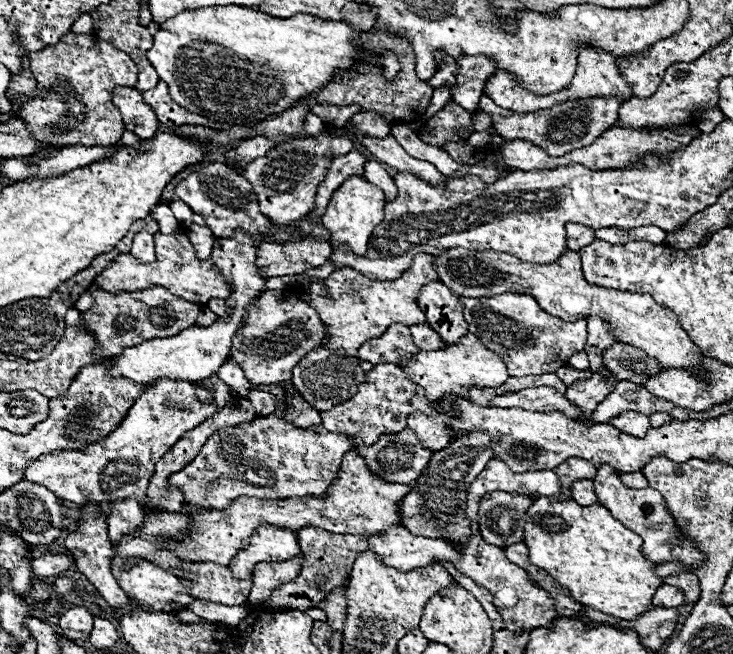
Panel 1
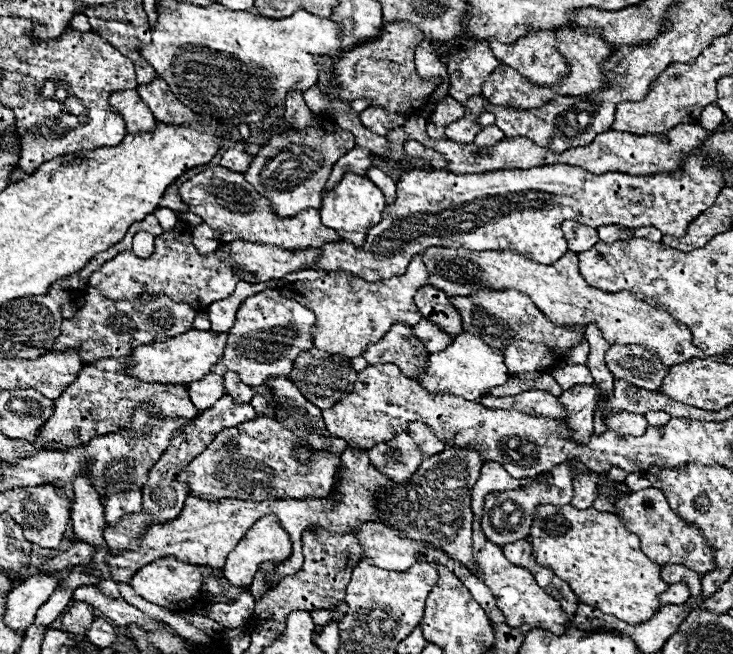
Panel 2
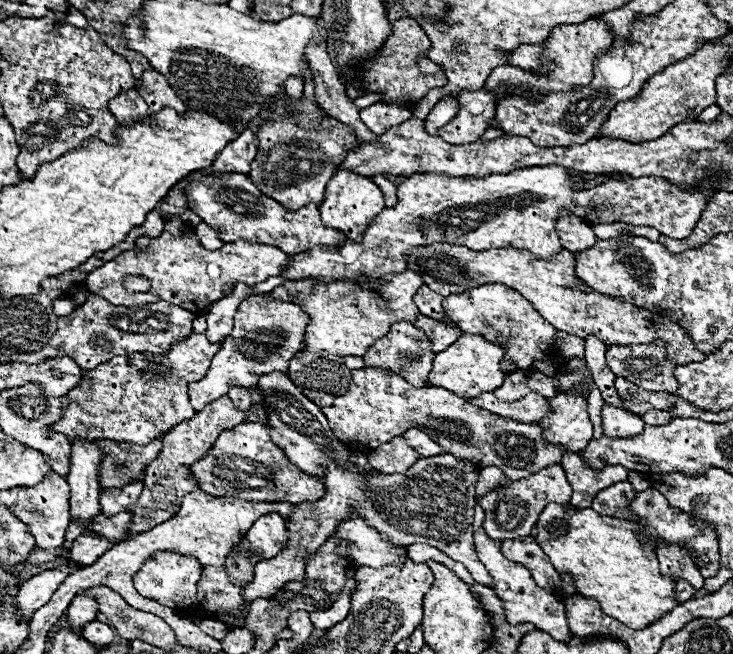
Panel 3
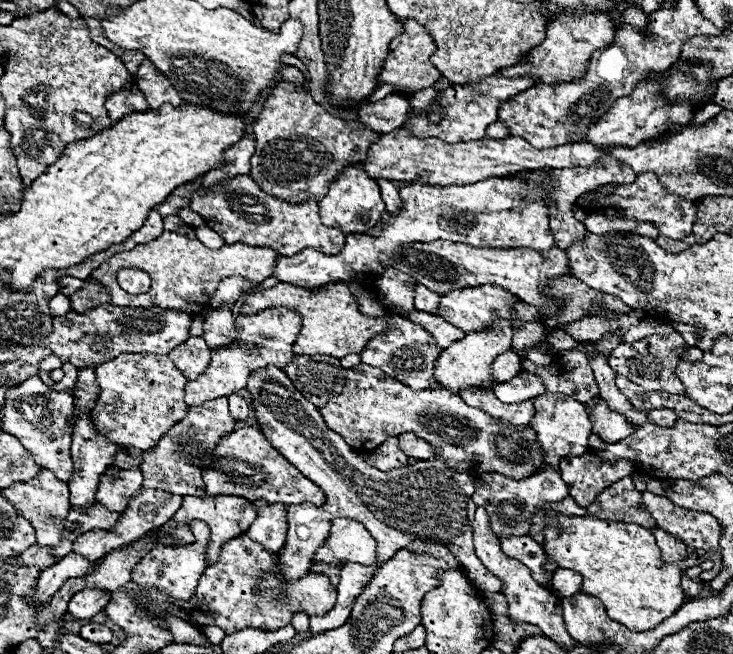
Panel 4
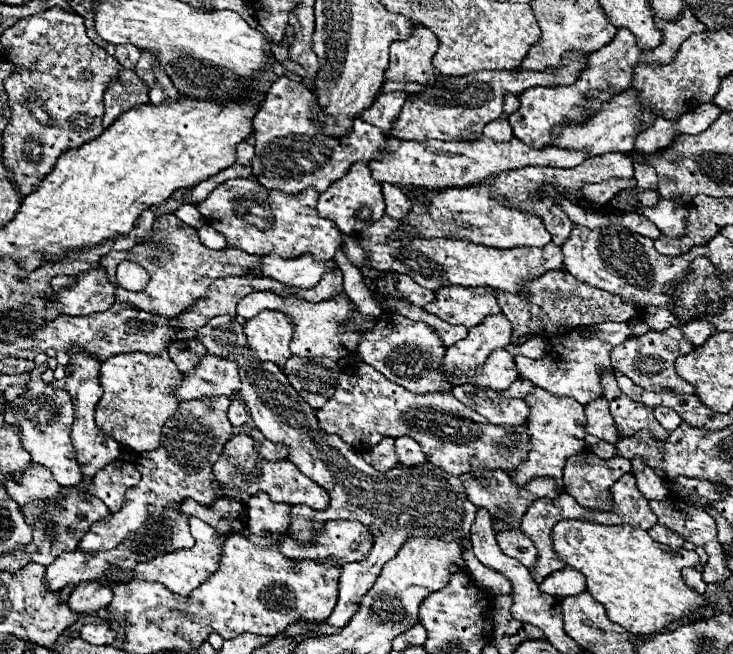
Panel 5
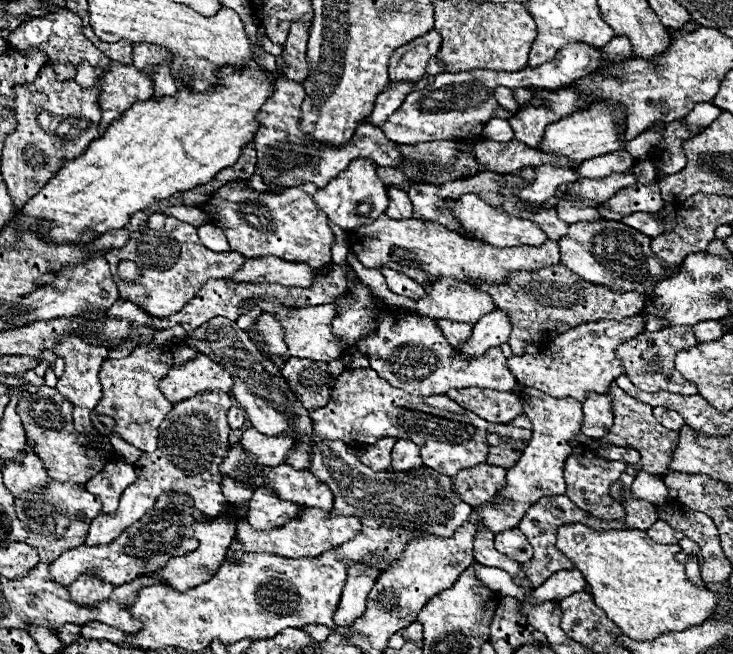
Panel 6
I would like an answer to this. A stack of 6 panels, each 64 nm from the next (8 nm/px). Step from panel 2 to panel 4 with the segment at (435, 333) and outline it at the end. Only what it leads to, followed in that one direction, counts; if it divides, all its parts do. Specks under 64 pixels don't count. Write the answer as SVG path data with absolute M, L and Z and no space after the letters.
M412 312L406 316L408 320L414 320L416 324L422 324L422 328L426 328L426 332L430 332L430 336L436 338L438 342L438 348L444 350L448 348L452 342L460 340L462 336L466 336L460 328L452 326L450 322L442 320L440 316L434 316L434 314L428 314L428 312Z

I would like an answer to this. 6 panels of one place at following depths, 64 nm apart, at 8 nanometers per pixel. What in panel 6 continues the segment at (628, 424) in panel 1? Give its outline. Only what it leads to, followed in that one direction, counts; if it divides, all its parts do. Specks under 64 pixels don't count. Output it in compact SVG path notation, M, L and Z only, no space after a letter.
M590 394L584 406L584 422L582 422L582 434L590 438L604 438L612 426L614 414L612 414L612 402L608 400L608 394Z

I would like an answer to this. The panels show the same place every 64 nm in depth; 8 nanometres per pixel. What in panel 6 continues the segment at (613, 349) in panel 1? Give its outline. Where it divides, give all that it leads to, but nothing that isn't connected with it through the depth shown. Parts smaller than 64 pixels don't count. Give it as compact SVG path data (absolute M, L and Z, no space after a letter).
M668 326L658 332L642 332L642 336L628 340L626 344L616 348L616 356L624 368L624 374L632 380L634 386L642 388L644 392L674 392L682 396L694 396L698 394L696 386L674 368L676 354L682 350L690 350L694 346L698 346L698 340L694 338L692 328Z

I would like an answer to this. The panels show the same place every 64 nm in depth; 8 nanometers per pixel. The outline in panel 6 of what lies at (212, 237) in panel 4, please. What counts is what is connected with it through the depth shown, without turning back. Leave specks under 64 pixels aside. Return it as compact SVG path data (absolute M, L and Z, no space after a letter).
M204 224L204 226L200 226L200 228L198 228L198 236L200 236L202 244L214 252L230 251L224 232L218 230L214 224Z

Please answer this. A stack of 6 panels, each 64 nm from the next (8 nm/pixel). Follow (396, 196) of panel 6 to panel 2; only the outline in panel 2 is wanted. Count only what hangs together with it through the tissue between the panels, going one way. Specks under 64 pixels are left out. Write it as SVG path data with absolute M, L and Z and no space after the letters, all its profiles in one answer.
M372 166L372 168L368 168L368 172L366 172L366 176L384 192L384 196L386 196L386 202L390 204L390 202L394 202L396 200L396 182L390 178L390 176L386 176L378 166Z

